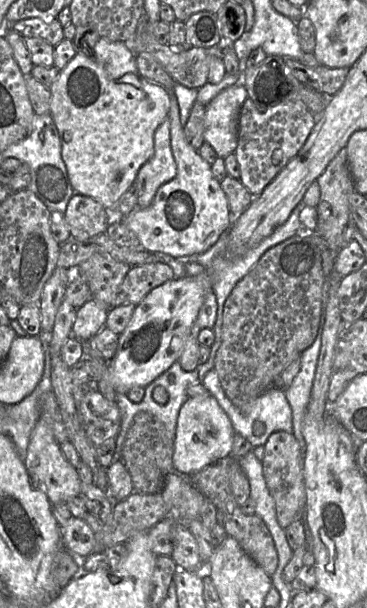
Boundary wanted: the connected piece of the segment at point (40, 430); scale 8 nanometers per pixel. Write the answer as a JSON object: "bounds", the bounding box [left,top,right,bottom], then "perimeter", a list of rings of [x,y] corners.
{"bounds":[25,417,81,504],"perimeter":[[[41,417],[32,432],[25,465],[32,483],[46,493],[51,504],[67,503],[70,499],[79,496],[81,481],[78,471],[67,461],[50,425]]]}

